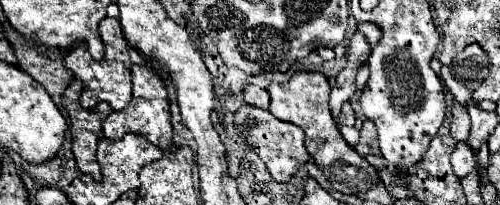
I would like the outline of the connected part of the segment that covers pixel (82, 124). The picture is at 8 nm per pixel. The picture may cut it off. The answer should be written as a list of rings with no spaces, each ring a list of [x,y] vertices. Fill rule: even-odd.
[[[73,80],[73,84],[63,94],[63,106],[71,118],[73,154],[77,160],[77,168],[83,174],[89,174],[95,182],[99,182],[101,172],[99,172],[99,164],[95,158],[95,150],[101,138],[101,124],[105,116],[109,114],[109,106],[101,102],[95,108],[85,110],[79,104],[79,92],[81,92],[81,82]]]

